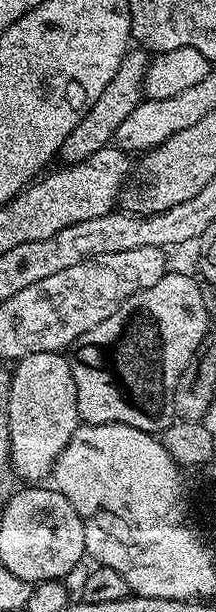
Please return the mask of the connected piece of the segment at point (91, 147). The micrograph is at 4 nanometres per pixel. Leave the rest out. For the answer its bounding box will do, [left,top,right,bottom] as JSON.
[59,49,150,164]

